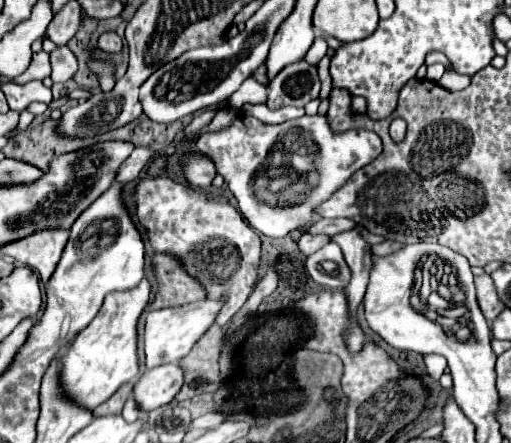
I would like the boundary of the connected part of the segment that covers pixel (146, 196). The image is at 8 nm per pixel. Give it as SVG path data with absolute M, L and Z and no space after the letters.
M169 177L143 179L135 193L135 203L139 223L147 229L147 237L157 253L177 255L189 275L205 283L209 299L229 293L229 301L217 317L219 327L225 327L231 317L245 305L247 297L261 277L259 233L251 229L241 213L229 203L209 201L197 189L175 183Z

